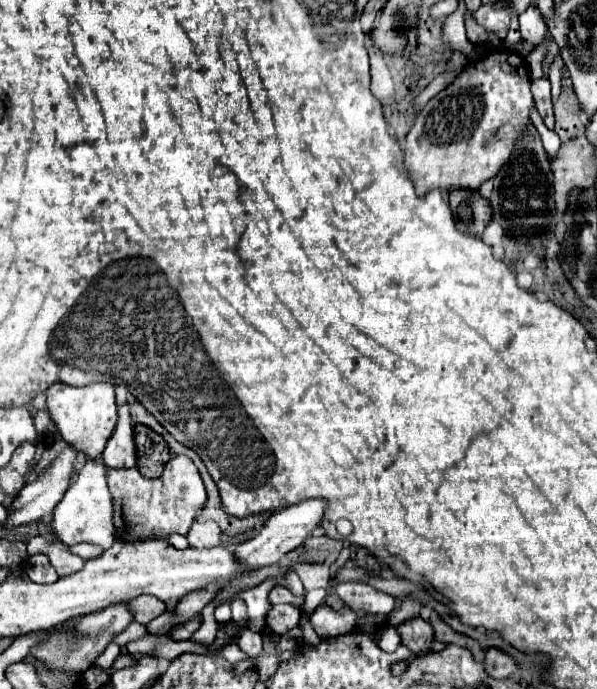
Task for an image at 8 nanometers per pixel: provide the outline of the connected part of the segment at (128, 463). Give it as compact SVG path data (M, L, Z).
M129 405L119 407L117 429L113 431L113 435L107 441L107 447L103 451L103 465L107 469L135 467L135 437L133 437Z

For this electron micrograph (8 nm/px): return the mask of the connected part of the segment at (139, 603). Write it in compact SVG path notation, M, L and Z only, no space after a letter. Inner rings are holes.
M141 595L133 601L129 601L129 611L133 613L133 619L141 625L147 625L155 617L159 617L165 611L165 603L153 595Z

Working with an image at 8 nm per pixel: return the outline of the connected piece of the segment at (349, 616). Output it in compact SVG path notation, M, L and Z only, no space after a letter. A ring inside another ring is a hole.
M319 607L311 615L311 625L321 639L345 635L345 633L355 629L355 623L357 623L357 615L353 615L353 613L341 613L339 615L337 611L333 611L329 607Z

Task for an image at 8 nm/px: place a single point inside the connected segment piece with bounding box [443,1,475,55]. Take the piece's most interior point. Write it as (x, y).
(454, 29)

